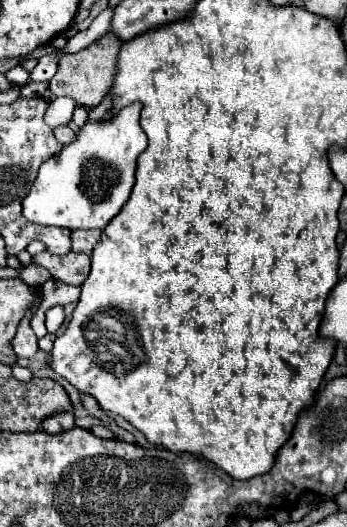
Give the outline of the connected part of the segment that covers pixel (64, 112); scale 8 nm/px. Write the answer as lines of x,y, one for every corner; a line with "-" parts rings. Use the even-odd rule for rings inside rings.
56,97
44,115
44,123
52,129
68,125
72,121
72,111
74,111
74,99
70,97

